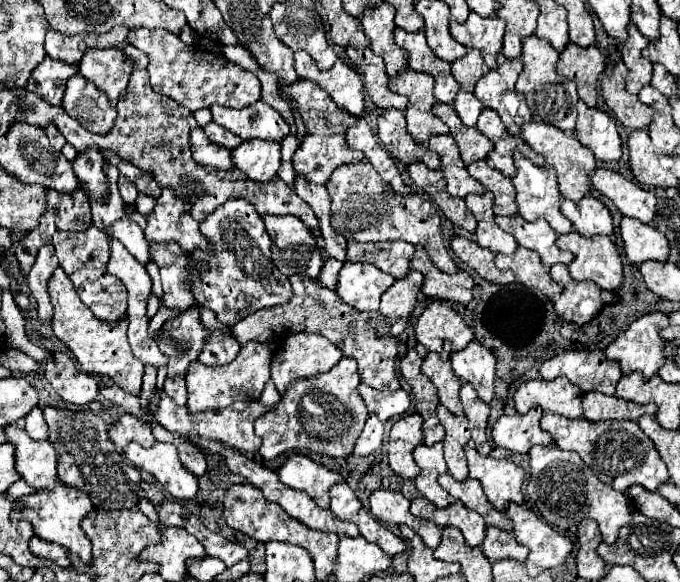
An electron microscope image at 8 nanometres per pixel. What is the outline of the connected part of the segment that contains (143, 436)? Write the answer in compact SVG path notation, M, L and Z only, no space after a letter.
M125 413L117 419L111 419L109 423L109 439L113 441L113 445L117 449L123 449L123 445L135 441L143 447L147 445L153 445L155 439L153 439L153 433L151 433L151 425L145 423L145 421L139 421L137 417Z

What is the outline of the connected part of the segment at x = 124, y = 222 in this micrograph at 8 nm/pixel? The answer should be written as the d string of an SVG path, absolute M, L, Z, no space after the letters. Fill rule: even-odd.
M121 217L113 227L111 227L111 235L117 241L121 241L125 245L125 249L143 265L149 263L149 243L143 237L143 231L137 223L129 221L127 217Z

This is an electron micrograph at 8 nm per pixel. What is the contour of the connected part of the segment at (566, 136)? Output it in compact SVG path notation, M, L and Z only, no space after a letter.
M525 123L521 127L521 137L525 139L525 143L537 151L539 155L545 157L547 165L553 167L557 171L557 183L559 183L559 193L565 199L571 201L579 201L583 195L587 195L591 183L589 183L589 173L595 169L595 157L591 155L591 151L583 145L579 145L577 137L573 133L565 133L561 129L555 129L553 125L545 125L545 123Z

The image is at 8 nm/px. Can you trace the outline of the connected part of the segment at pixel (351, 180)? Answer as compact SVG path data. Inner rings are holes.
M361 159L349 165L341 165L333 171L331 179L327 181L327 191L331 195L331 225L337 233L345 237L353 237L355 241L367 243L367 241L395 241L403 239L413 245L423 245L431 261L441 271L457 271L457 265L453 263L443 239L441 239L441 219L439 211L433 207L431 201L423 199L421 195L409 193L399 195L387 185L369 159Z

